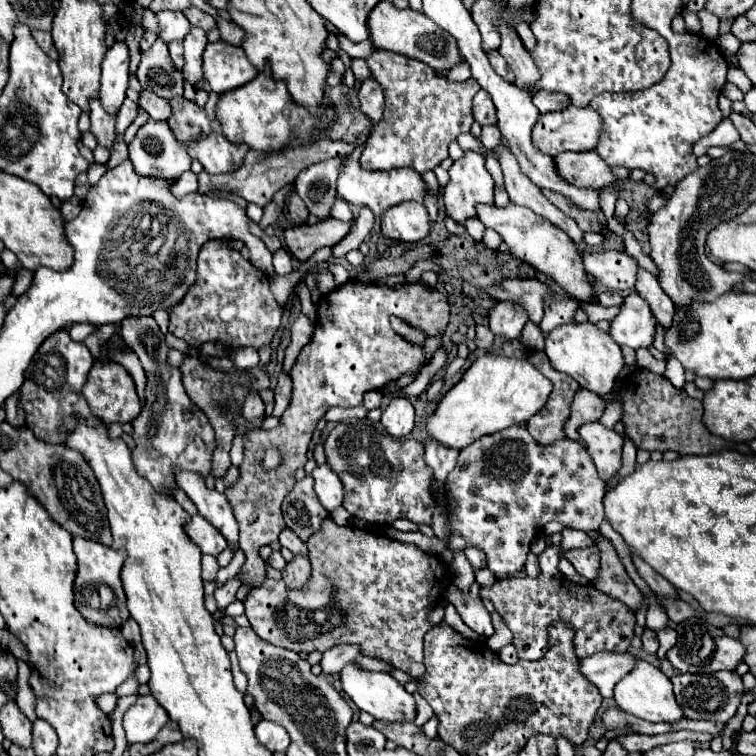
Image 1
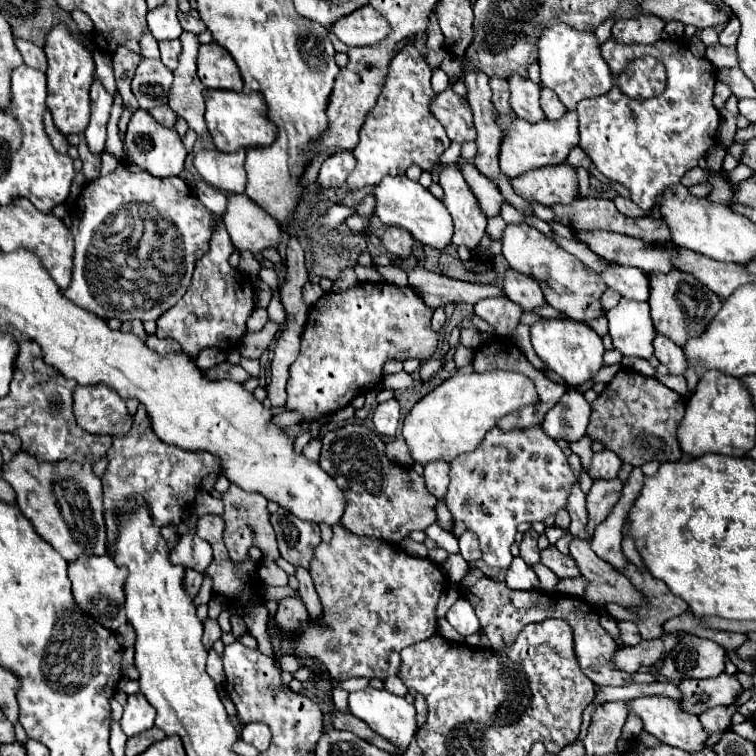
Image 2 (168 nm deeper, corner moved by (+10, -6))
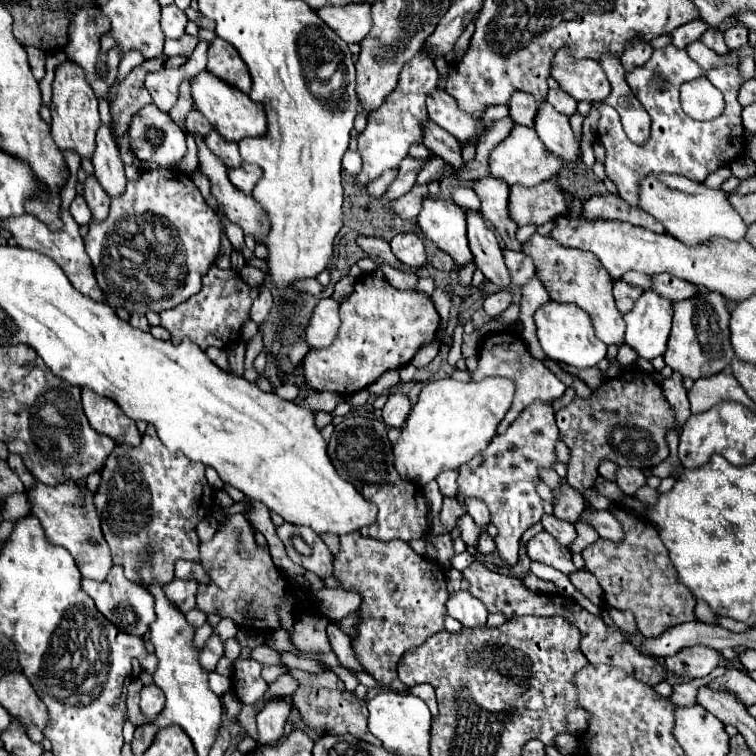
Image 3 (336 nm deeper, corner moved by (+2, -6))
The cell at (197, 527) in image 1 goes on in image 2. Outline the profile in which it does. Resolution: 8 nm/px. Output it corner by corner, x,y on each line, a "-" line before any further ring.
181,535
175,545
175,551
169,555
169,561
173,565
183,565
187,569
195,569
201,573
209,567
211,559
211,545
197,535

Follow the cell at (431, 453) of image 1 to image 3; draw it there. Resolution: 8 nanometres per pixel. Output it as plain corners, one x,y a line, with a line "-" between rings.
443,471
437,477
437,483
439,483
439,489
445,497
455,497
455,493
457,493
457,471

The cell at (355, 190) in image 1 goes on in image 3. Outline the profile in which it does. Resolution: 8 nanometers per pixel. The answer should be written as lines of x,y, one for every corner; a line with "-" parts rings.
425,195
423,207
417,215
417,225
421,227
423,235
441,251
449,253
459,267
473,259
467,245
465,211
459,205

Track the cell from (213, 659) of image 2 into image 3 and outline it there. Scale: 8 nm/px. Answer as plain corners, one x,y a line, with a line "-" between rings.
211,671
211,673
209,673
209,685
211,685
211,689
213,689
217,695
223,695
225,691
229,691
231,679
219,675
217,671

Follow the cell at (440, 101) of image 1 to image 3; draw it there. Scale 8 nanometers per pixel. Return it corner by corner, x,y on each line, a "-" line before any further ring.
419,51
411,61
405,63
399,85
387,97
387,101
377,111
373,111
373,115
369,115
365,131
359,133
357,137
359,155
363,159
363,171
355,177
355,183
359,187
375,181
385,171
397,169
399,163
409,155
409,147
415,143
423,143
423,129
425,129
425,121
429,119
425,99
431,91
437,89
437,81
439,81
437,69
431,57
425,55
423,51

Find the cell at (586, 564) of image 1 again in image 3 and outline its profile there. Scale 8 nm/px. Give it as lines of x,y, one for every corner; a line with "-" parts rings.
541,531
527,543
527,553
531,561
539,561
545,565
555,567
557,571
571,575
577,571
577,567
571,561
571,551
567,547
561,547
557,539
553,539
551,533

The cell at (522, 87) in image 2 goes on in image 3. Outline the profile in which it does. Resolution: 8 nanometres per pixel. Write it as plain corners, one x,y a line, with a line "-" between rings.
539,101
535,131
545,147
549,147
555,155
561,155
565,161
575,161
579,157
579,143
569,127
569,117
555,111
555,107
549,107
547,101

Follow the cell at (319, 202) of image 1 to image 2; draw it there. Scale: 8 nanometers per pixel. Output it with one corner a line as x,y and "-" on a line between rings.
343,151
343,153
335,153
331,155
321,171
319,171
319,183
321,187
329,189
329,187
337,187
337,185
343,185
347,175
355,169
355,157
353,153
349,151

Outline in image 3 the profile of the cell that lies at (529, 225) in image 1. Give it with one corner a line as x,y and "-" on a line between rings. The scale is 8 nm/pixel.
535,233
529,241
525,241
521,245
521,253
533,259
535,269
537,269
537,277
545,285
551,301
573,303
573,305
585,309
585,313
589,313
589,317
595,325
597,337
603,343
607,343
607,345
621,345
623,343
625,321
623,321
621,311
615,307
615,299
611,293
613,279
605,271
605,267
601,267
599,259
595,255
563,247
553,237
545,237
539,233

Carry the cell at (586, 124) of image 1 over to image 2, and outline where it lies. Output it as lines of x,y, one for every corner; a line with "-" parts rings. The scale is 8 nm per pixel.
567,111
557,121
543,121
543,123
535,123
535,125
527,123
523,119
517,119
517,123
513,123
513,127
509,127
509,135
505,135
501,141
501,171
513,179
531,169
565,163
569,151
577,143
579,143
577,111

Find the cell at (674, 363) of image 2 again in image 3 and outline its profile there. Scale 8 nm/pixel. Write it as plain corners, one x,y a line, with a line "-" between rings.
675,371
671,377
663,379
661,385
665,387
665,397
669,399
669,403
673,403
673,407
677,411
677,423
681,427
685,423
685,419
691,415
689,401
687,401
687,389
683,387
683,375

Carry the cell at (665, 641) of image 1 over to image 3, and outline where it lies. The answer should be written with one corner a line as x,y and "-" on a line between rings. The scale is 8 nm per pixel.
611,505
609,509
621,519
625,539
617,547
599,539
591,547
581,551
585,559
585,569
591,571
603,587
605,603
621,611
631,611
643,637
661,635
661,631
673,625
695,621
697,601
689,593
689,589
677,583
677,571
673,571
673,565
669,563
669,555
657,535
657,529
647,523
647,519
625,513
619,505

